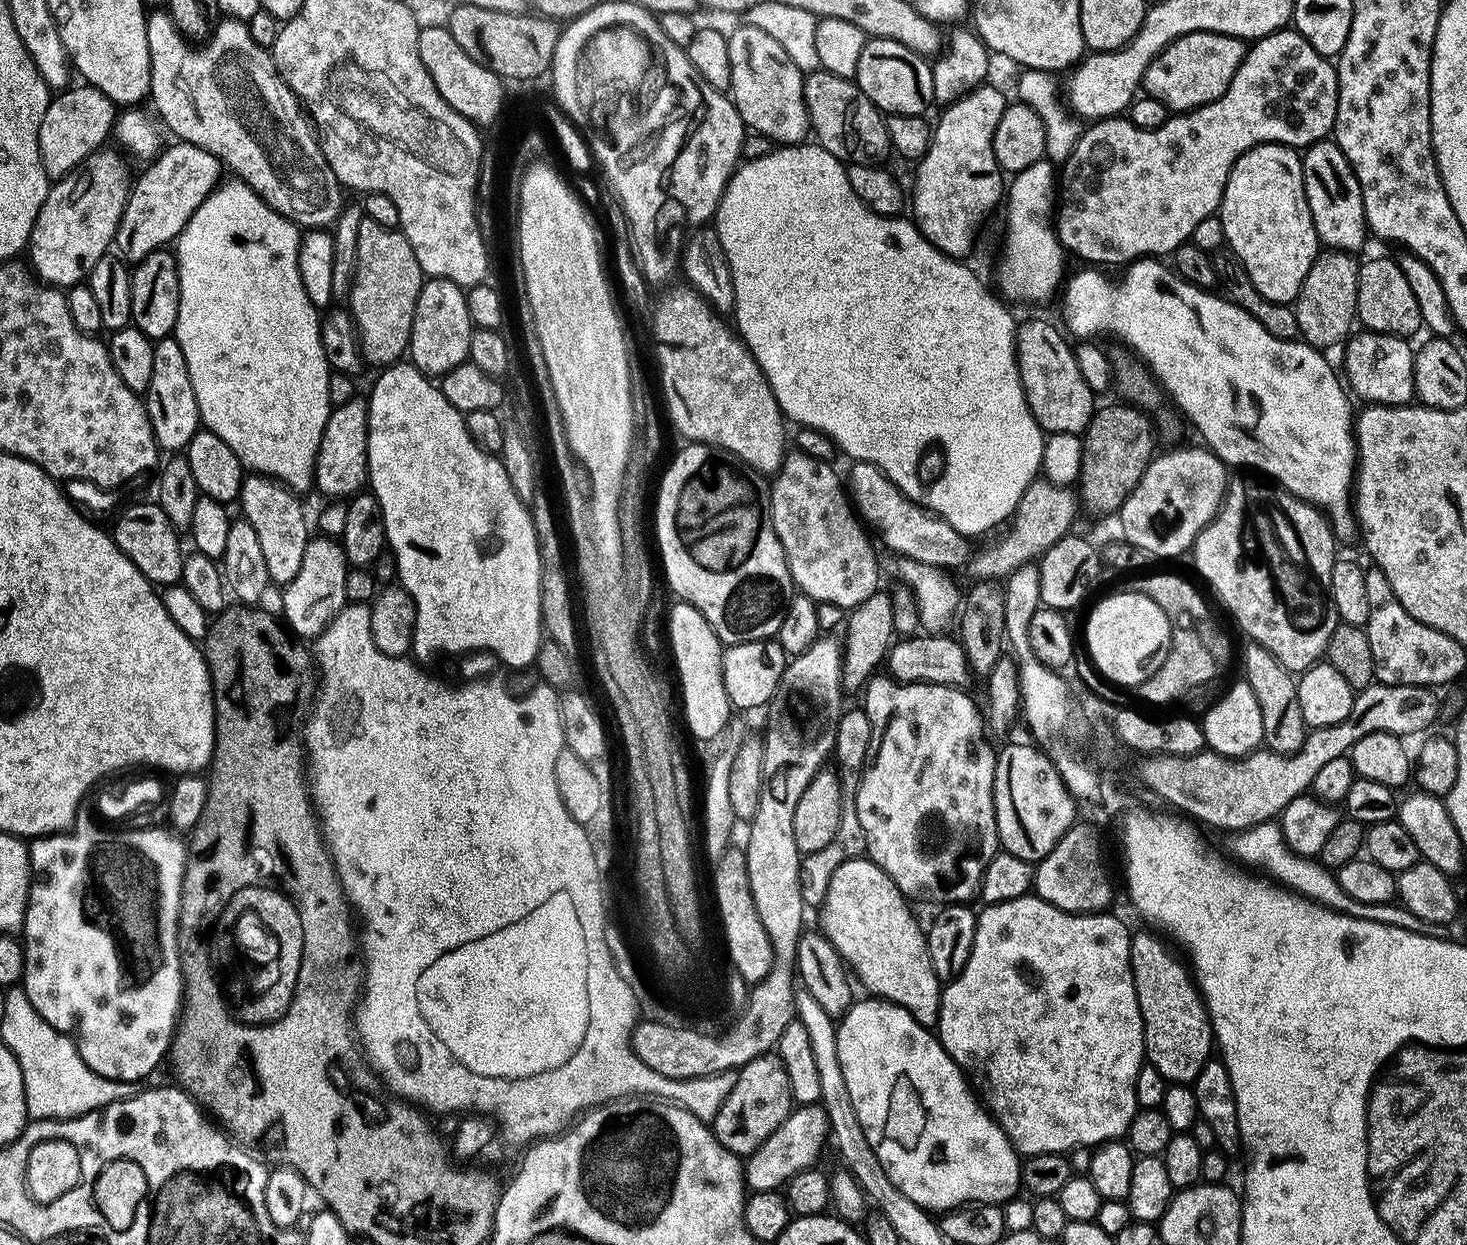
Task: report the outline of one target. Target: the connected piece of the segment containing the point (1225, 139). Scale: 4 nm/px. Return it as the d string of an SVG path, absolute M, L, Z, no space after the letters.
M1289 26L1278 29L1274 34L1262 37L1245 51L1244 60L1238 66L1226 94L1222 94L1222 98L1218 98L1214 102L1204 104L1200 108L1194 108L1191 112L1169 115L1168 121L1157 128L1140 128L1123 115L1109 116L1107 120L1089 123L1081 131L1073 152L1062 164L1062 171L1058 176L1058 207L1054 212L1056 237L1060 239L1061 246L1071 255L1073 252L1078 259L1088 260L1084 262L1092 266L1108 266L1104 264L1127 266L1132 261L1141 258L1167 257L1175 248L1191 241L1195 228L1204 219L1219 213L1222 194L1226 190L1226 178L1230 174L1234 162L1238 162L1242 153L1249 152L1259 144L1284 144L1288 148L1307 150L1312 144L1329 139L1336 126L1339 93L1335 63L1329 57L1318 54L1318 50L1314 50L1314 46L1310 46L1310 42L1306 42L1306 38L1302 38L1302 34L1298 34L1295 27Z

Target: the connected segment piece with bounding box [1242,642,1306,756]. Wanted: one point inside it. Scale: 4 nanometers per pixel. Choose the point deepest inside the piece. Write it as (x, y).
(1284, 730)

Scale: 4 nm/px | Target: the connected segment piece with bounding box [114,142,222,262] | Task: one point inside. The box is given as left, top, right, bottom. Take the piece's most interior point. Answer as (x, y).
(164, 197)

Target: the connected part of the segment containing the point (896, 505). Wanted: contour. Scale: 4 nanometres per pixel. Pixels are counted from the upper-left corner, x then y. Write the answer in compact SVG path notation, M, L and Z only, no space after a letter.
M855 461L848 478L851 501L859 517L878 532L891 553L912 558L925 565L953 570L971 561L972 546L969 537L954 530L944 519L909 499L876 464Z

